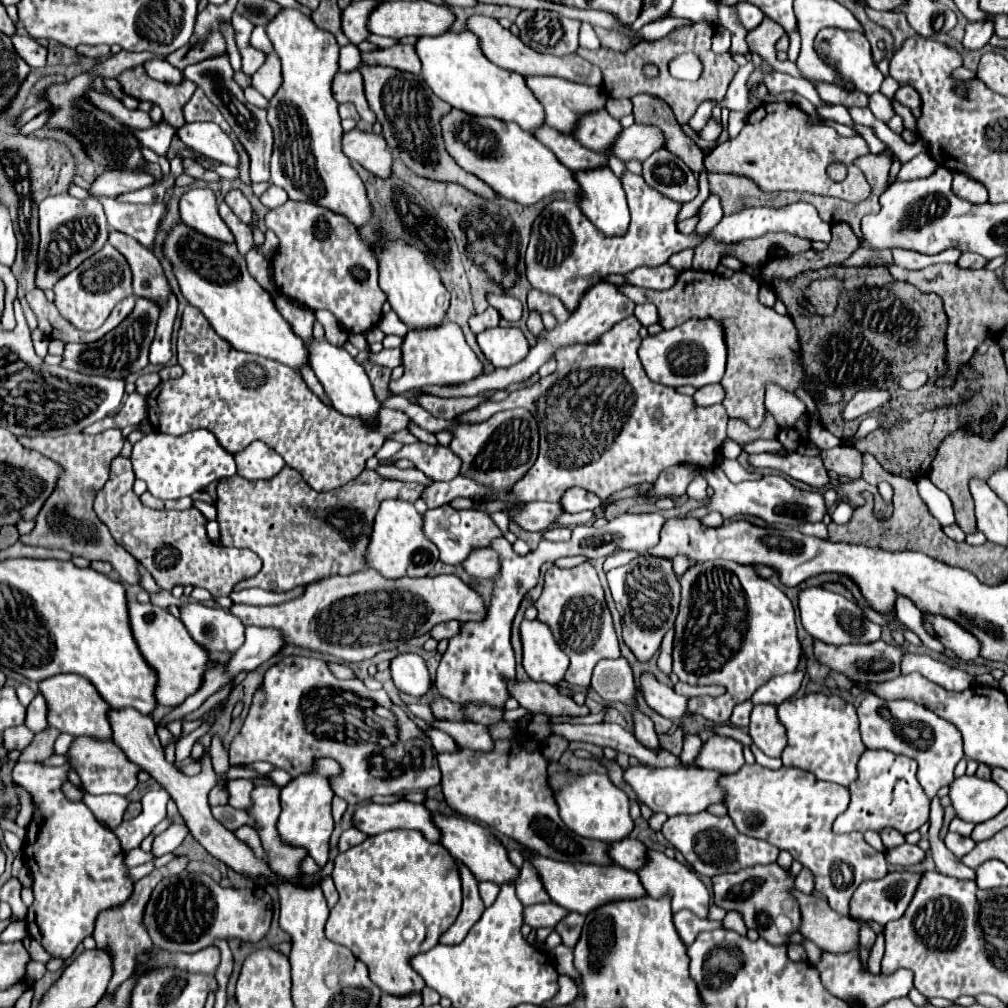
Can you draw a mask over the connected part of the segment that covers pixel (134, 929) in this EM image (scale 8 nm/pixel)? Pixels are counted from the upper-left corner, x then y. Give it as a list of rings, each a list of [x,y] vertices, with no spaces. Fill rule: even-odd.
[[[180,856],[180,858],[172,860],[170,864],[166,864],[164,868],[160,868],[158,872],[152,872],[152,874],[144,876],[142,880],[136,882],[134,892],[132,892],[132,896],[128,898],[128,902],[124,902],[124,904],[118,906],[118,908],[106,910],[106,912],[102,912],[102,914],[98,916],[96,930],[94,930],[94,940],[96,940],[96,946],[98,946],[98,948],[104,948],[104,950],[112,956],[112,964],[114,964],[114,976],[112,976],[110,984],[108,984],[108,990],[106,990],[108,996],[114,996],[114,990],[120,988],[120,984],[122,984],[128,976],[132,976],[136,956],[142,954],[142,952],[148,952],[148,950],[152,948],[152,940],[150,940],[150,936],[148,936],[148,930],[144,928],[142,918],[144,918],[144,908],[146,908],[146,904],[148,904],[148,900],[150,900],[150,894],[152,894],[154,886],[156,886],[162,878],[168,878],[168,876],[172,876],[172,874],[182,872],[182,870],[186,868],[186,864],[188,864],[188,860],[186,860],[184,856]]]

